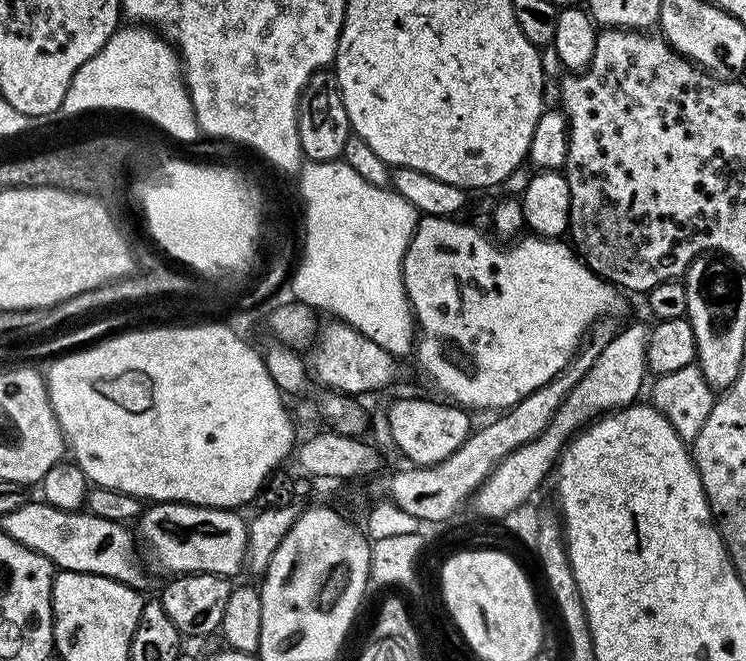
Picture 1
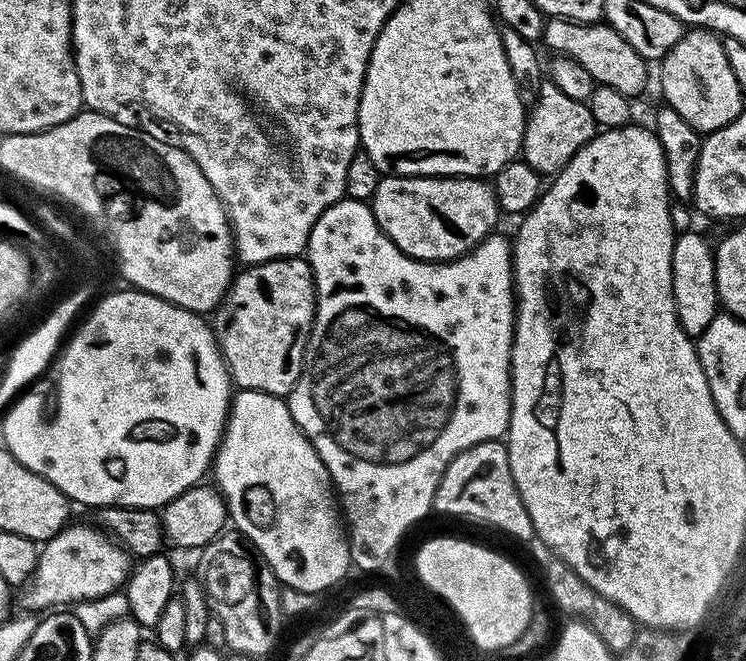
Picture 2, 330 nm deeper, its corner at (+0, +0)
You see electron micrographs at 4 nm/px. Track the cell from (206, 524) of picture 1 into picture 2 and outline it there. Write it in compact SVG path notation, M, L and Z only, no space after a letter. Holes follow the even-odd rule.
M74 524L43 543L36 568L23 589L24 594L18 598L27 611L44 612L105 597L119 591L130 577L131 557L116 541L95 525Z

